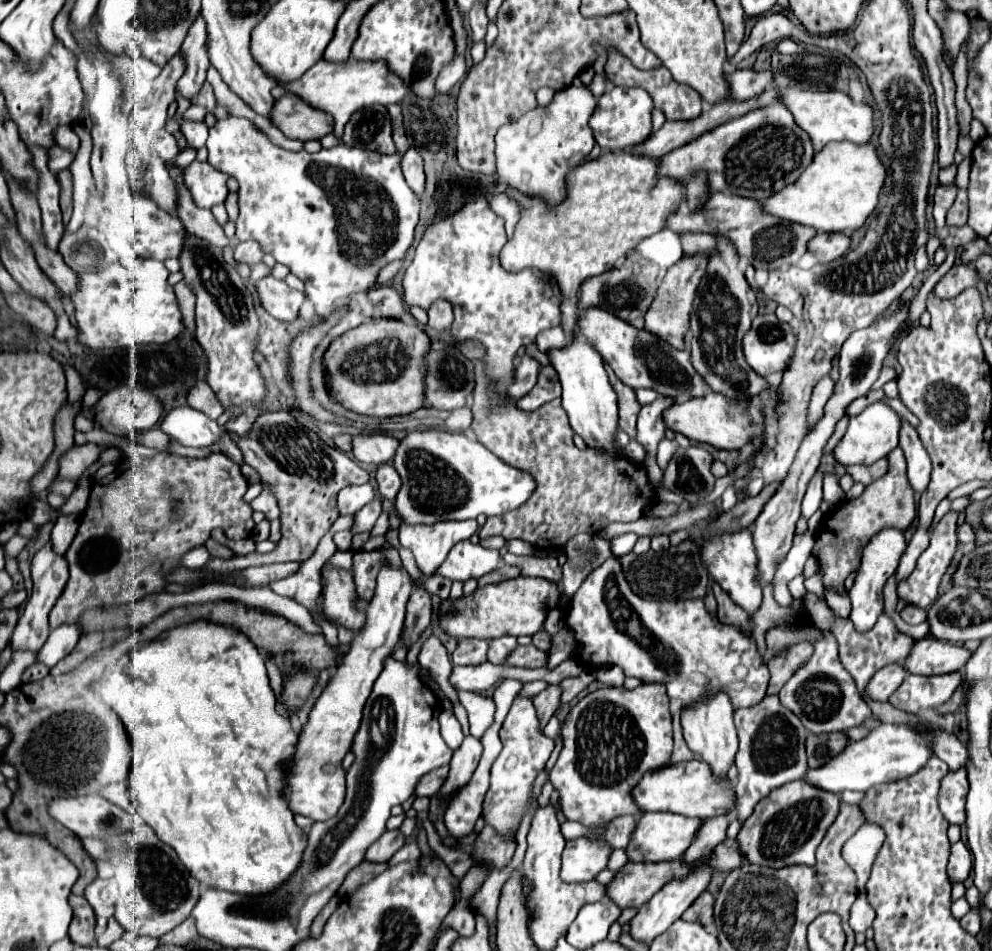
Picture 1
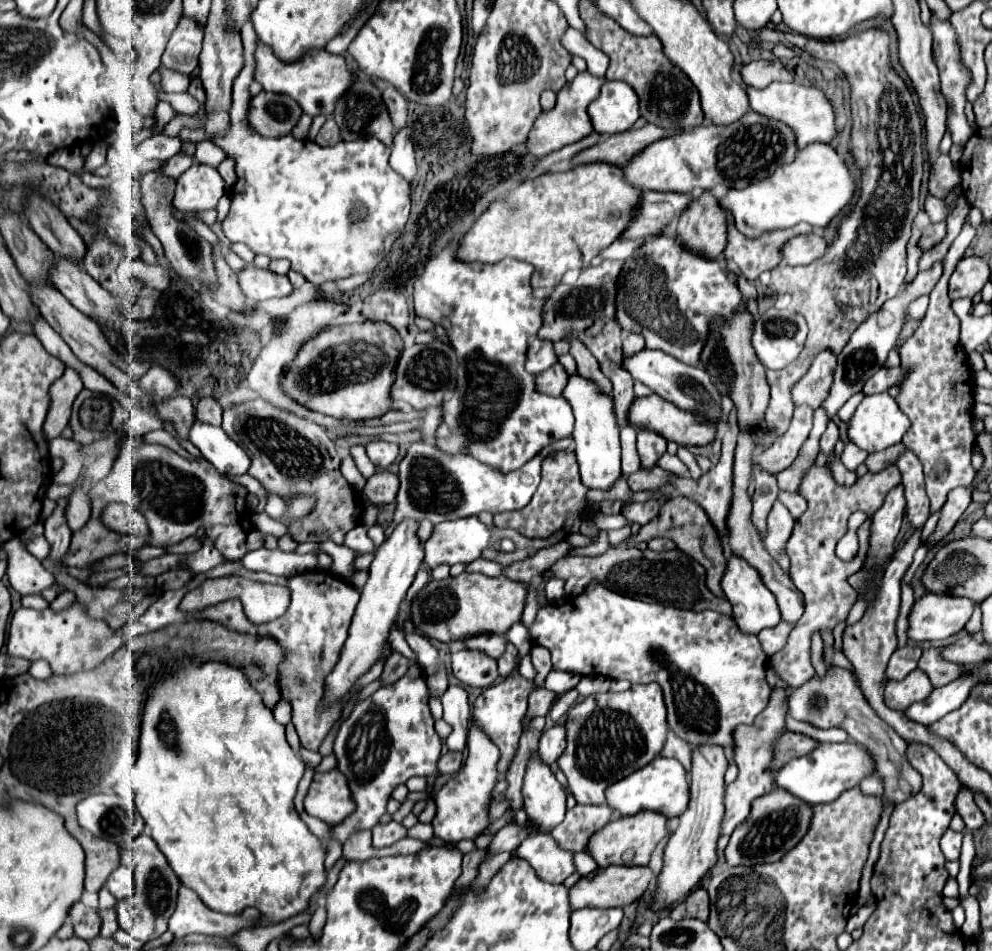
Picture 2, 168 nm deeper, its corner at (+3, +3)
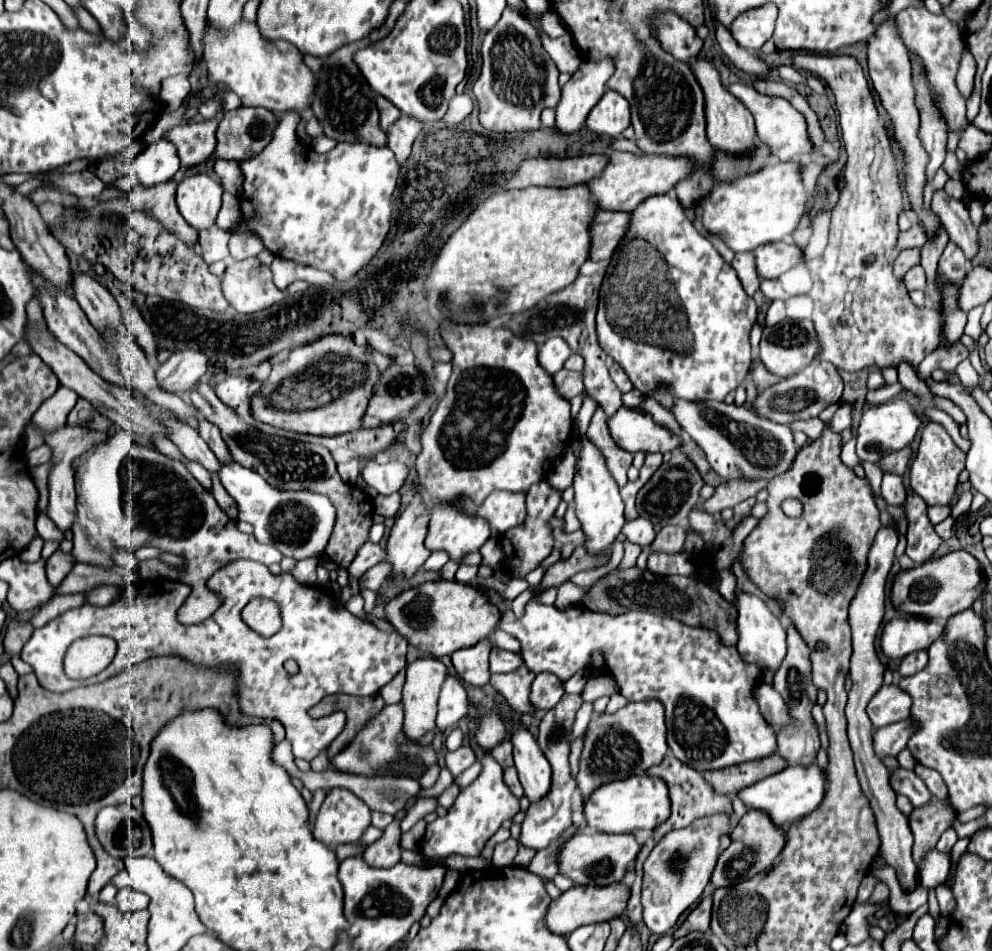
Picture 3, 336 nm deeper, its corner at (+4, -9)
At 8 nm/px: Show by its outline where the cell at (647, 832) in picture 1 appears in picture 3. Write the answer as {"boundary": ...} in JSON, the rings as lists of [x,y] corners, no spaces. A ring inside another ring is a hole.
{"boundary":[[[584,830],[578,836],[572,836],[566,844],[562,844],[562,872],[572,878],[574,884],[594,884],[606,886],[620,882],[630,864],[636,860],[642,844],[634,834],[606,834],[598,830]]]}

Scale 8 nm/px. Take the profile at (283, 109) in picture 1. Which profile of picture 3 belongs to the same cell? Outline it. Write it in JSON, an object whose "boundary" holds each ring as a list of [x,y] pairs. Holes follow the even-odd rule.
{"boundary":[[[240,106],[238,110],[228,110],[220,128],[218,128],[216,156],[222,156],[226,160],[238,160],[238,162],[248,160],[250,156],[256,156],[270,144],[276,126],[278,126],[278,118],[274,116],[274,112],[270,112],[266,108]]]}

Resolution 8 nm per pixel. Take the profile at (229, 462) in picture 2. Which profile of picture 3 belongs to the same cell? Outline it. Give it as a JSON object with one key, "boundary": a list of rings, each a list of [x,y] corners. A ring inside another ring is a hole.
{"boundary":[[[220,462],[218,470],[222,486],[238,504],[238,520],[254,526],[254,536],[262,544],[276,546],[284,556],[302,560],[316,556],[326,548],[330,532],[334,528],[334,506],[326,496],[314,492],[282,492],[266,484],[258,472],[238,464]]]}

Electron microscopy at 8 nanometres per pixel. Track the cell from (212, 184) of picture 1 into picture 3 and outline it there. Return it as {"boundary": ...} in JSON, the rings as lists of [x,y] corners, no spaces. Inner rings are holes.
{"boundary":[[[208,174],[188,176],[178,184],[176,204],[192,228],[208,228],[216,222],[222,204],[222,188]]]}

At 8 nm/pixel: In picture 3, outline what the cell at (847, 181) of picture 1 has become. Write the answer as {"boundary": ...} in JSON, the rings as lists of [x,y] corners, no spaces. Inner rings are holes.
{"boundary":[[[778,162],[734,184],[718,182],[696,206],[698,224],[706,232],[720,236],[734,252],[748,252],[784,240],[800,226],[802,218],[806,218],[814,206],[814,194],[806,190],[802,174],[804,166],[800,162]]]}

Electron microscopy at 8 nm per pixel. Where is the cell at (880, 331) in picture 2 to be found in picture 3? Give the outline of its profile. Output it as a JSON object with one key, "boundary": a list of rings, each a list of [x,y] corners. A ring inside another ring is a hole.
{"boundary":[[[948,242],[944,254],[940,256],[940,262],[938,262],[938,276],[944,282],[948,280],[948,284],[956,284],[956,282],[964,280],[966,270],[968,270],[968,262],[966,262],[962,250],[954,242]]]}

